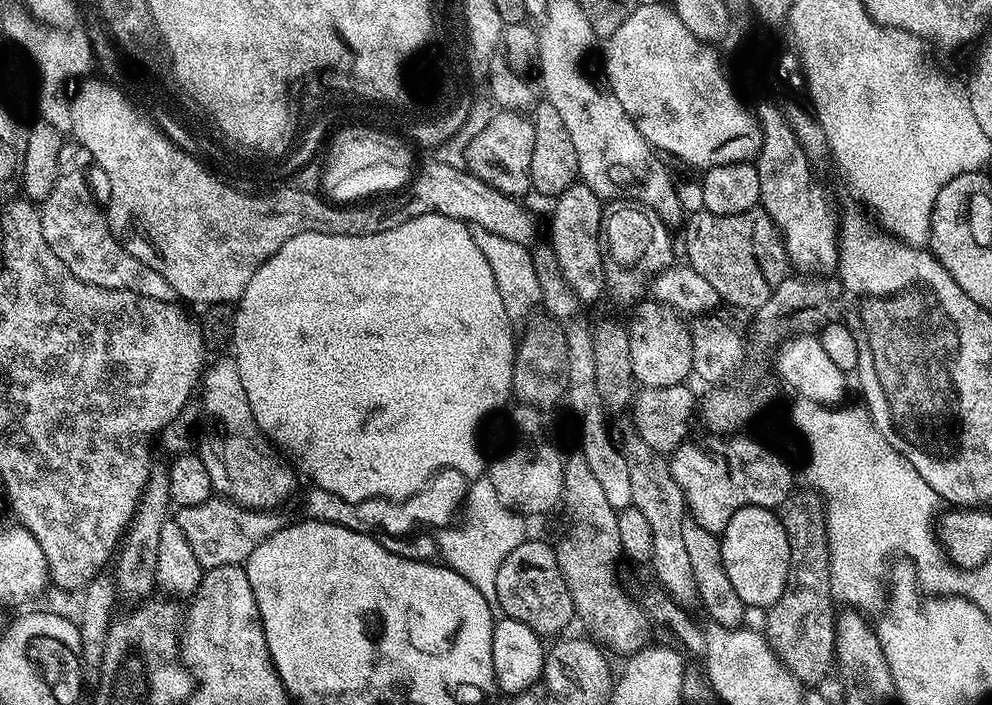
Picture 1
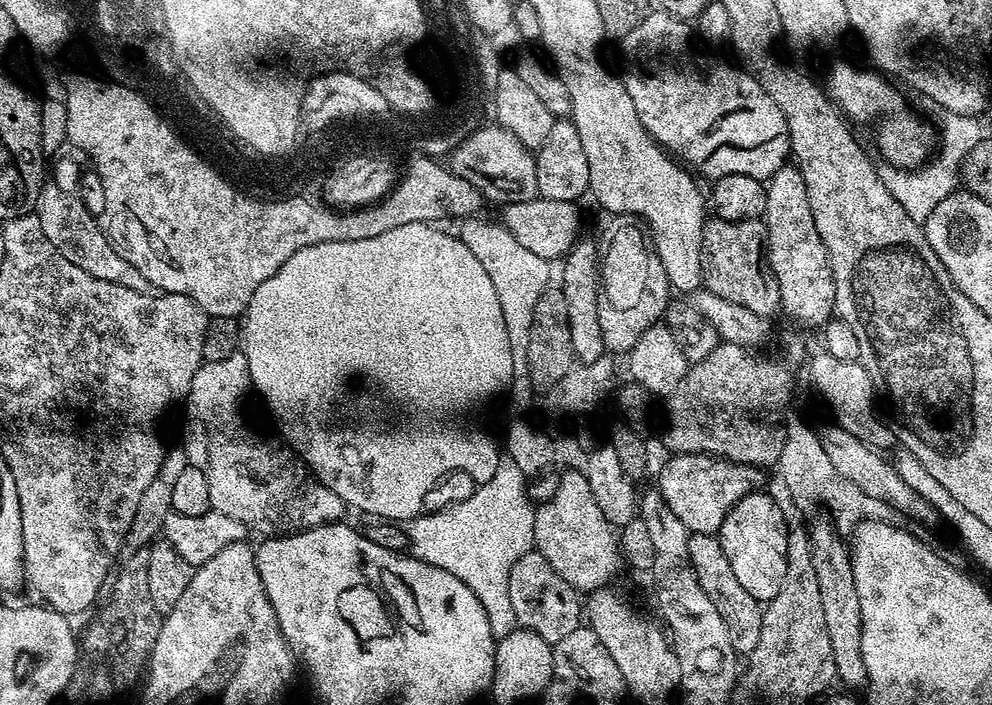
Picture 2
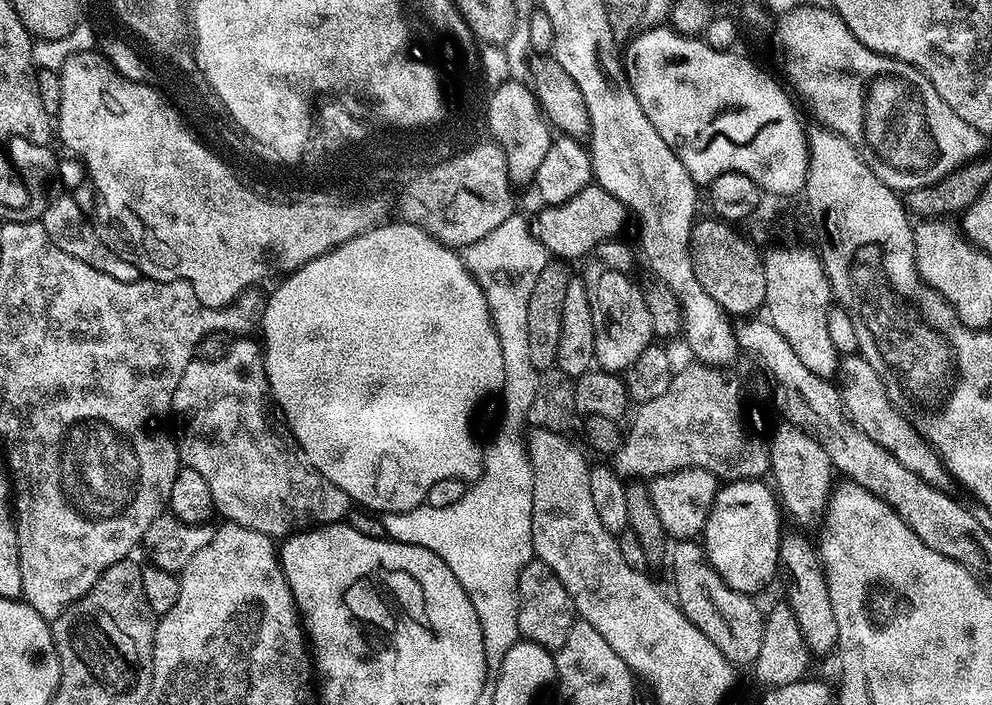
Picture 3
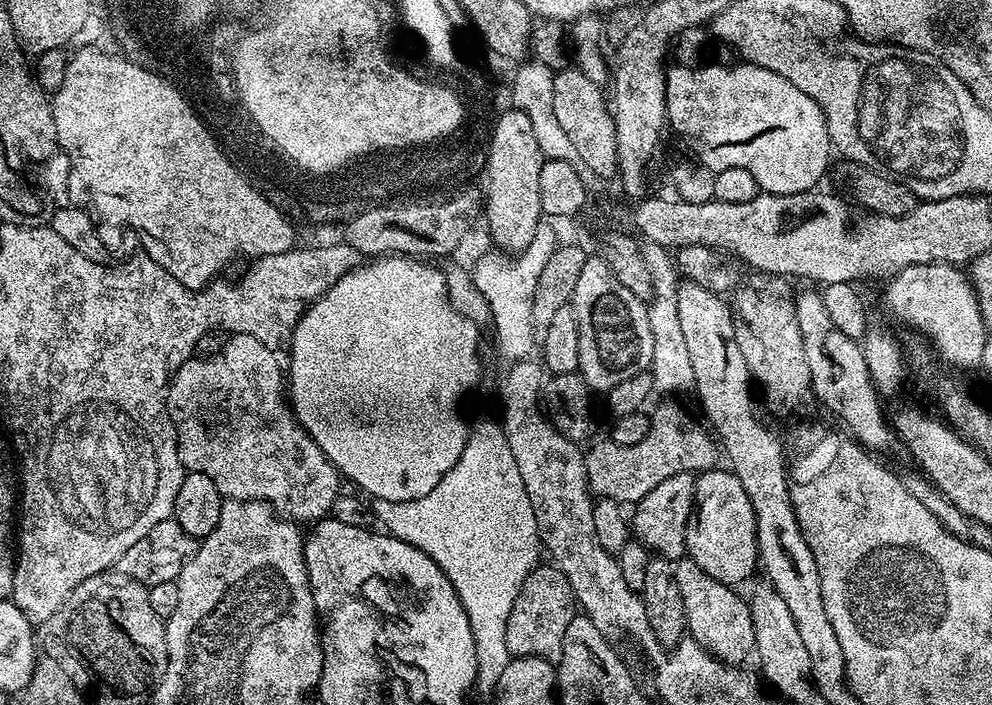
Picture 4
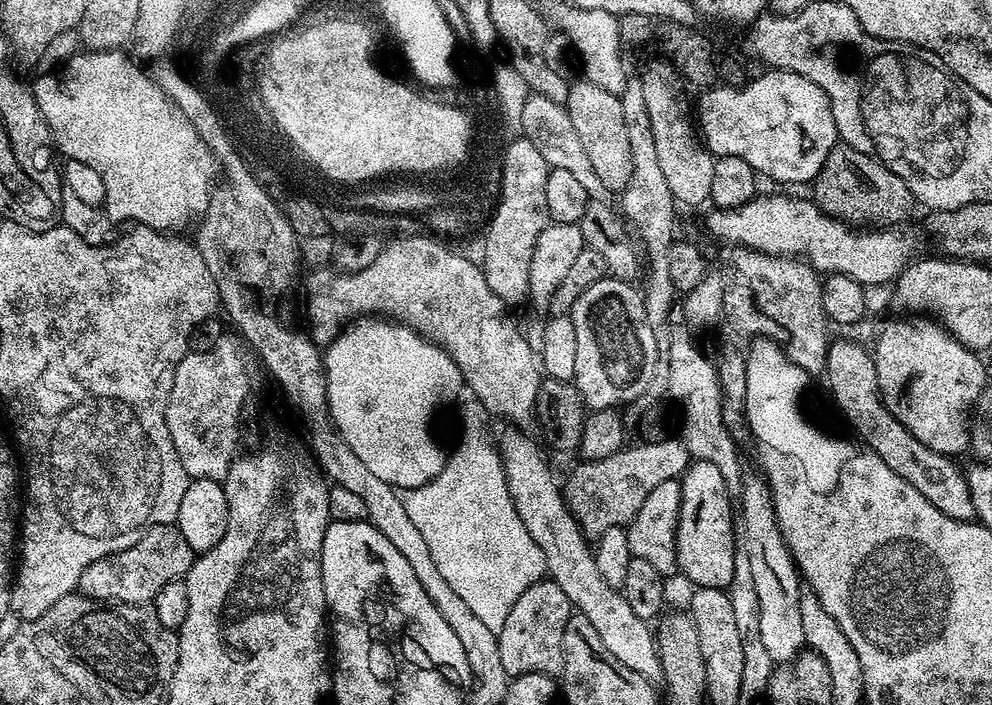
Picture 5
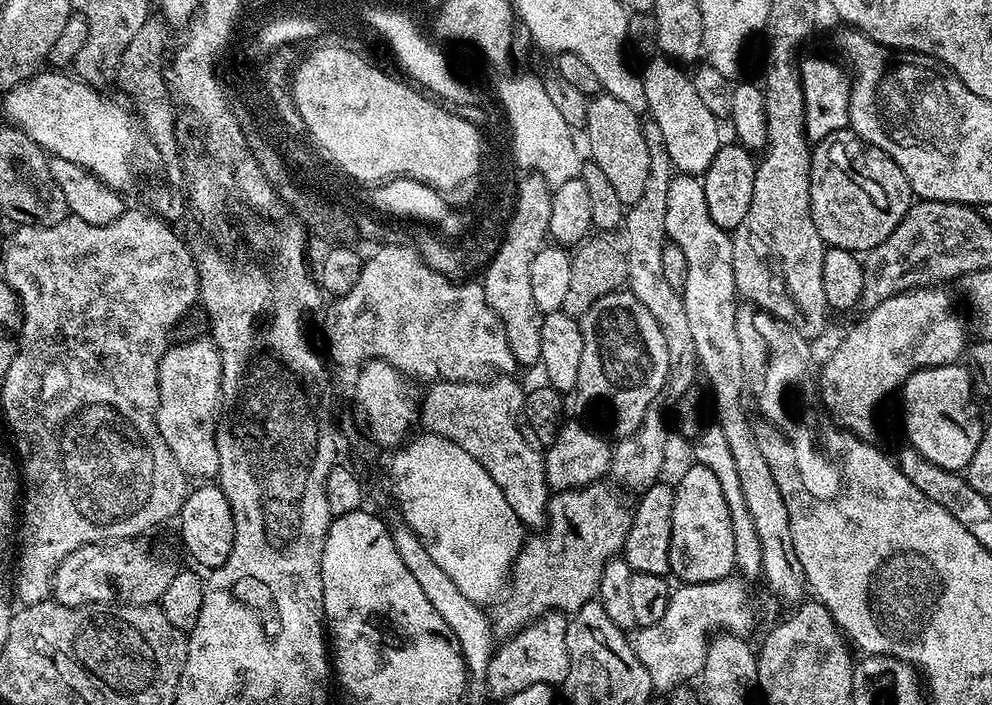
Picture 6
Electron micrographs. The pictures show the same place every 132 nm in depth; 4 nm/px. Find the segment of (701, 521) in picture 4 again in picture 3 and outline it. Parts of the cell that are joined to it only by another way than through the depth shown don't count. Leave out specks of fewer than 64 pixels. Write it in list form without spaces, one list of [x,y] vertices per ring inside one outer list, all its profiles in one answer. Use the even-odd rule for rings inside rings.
[[[763,479],[734,480],[725,483],[725,488],[717,487],[702,533],[704,554],[713,570],[734,590],[749,594],[756,594],[763,584],[771,582],[780,561],[778,500],[764,483]]]

